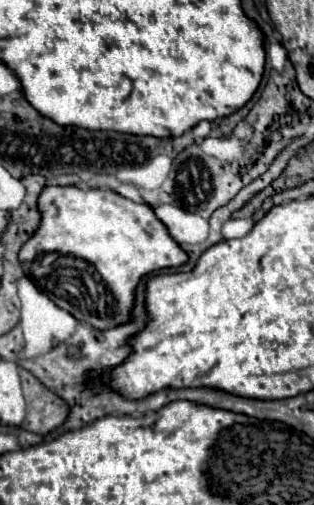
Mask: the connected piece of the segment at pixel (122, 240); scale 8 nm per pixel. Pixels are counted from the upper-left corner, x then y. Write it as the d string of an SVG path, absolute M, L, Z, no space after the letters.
M73 185L45 187L39 193L37 209L41 213L39 227L19 251L23 273L39 291L45 291L53 303L69 311L75 319L87 321L97 329L109 329L129 319L133 307L133 289L141 277L159 269L177 267L187 261L185 251L171 239L165 225L155 217L147 203L135 203L115 191L79 189Z

